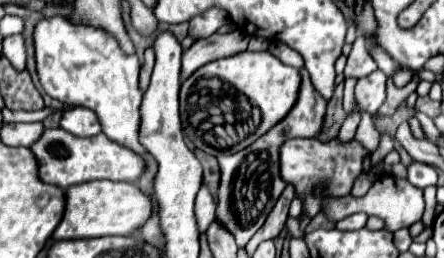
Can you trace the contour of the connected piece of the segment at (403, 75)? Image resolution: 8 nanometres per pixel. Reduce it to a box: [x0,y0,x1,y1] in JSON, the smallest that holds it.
[393,64,415,88]

